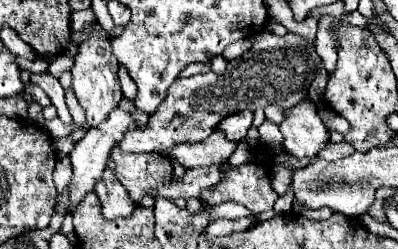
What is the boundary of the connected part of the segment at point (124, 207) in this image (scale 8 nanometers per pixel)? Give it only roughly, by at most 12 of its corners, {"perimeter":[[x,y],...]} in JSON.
{"perimeter":[[112,162],[94,192],[102,216],[116,220],[130,216],[136,204],[116,180]]}

